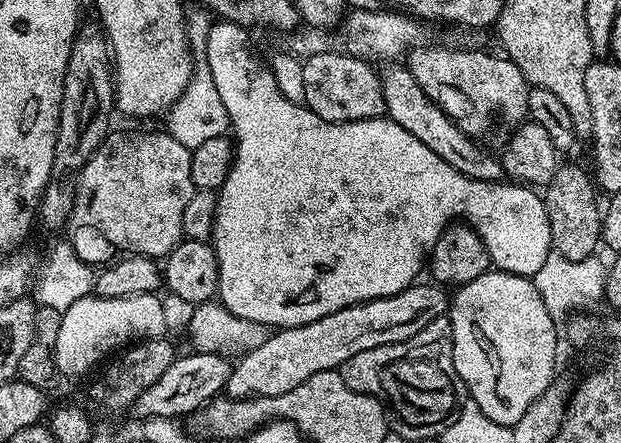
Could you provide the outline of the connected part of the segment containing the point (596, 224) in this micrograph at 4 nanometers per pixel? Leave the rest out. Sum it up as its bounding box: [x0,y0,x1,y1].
[542,162,602,261]

